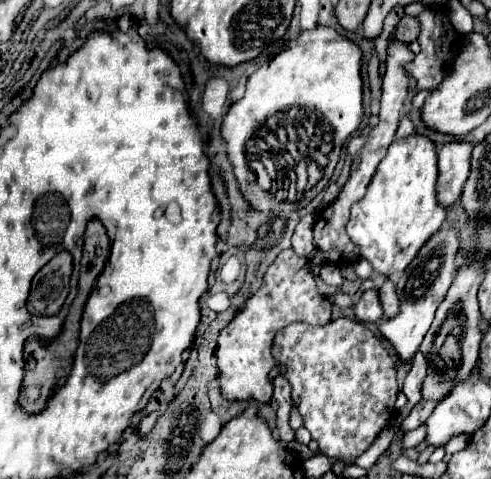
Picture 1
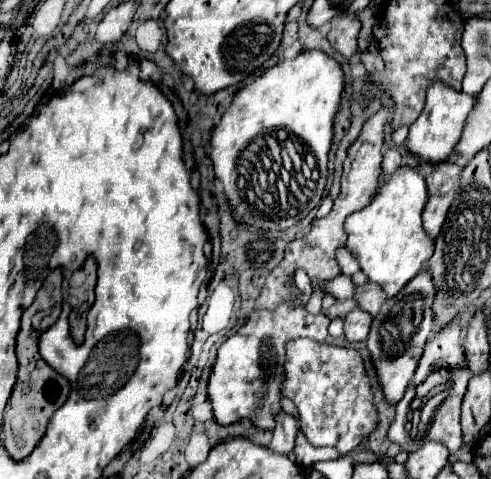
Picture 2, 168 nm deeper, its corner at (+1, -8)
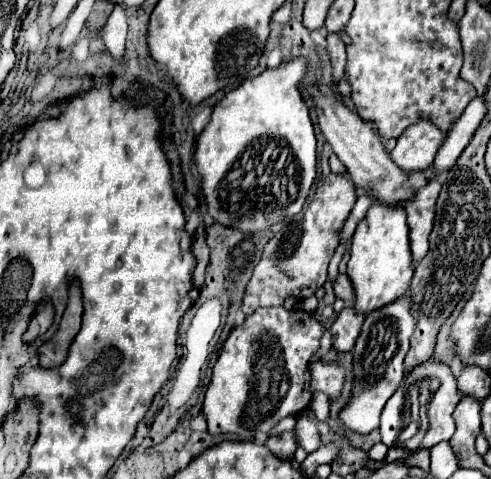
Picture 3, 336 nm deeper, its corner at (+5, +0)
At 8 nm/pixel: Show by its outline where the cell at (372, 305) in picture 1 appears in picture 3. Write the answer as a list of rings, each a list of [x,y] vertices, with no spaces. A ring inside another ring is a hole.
[[[346,306],[332,324],[332,336],[334,336],[334,348],[340,352],[348,352],[354,348],[356,338],[360,334],[364,316],[356,312],[352,306]]]

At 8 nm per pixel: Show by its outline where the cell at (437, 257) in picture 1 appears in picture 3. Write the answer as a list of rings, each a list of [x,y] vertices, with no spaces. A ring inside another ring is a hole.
[[[404,294],[398,300],[366,314],[362,332],[354,346],[354,390],[350,404],[340,412],[346,428],[368,434],[380,424],[380,414],[388,398],[398,390],[404,380],[404,358],[410,348],[410,338],[416,330],[416,320],[410,314],[410,296]]]

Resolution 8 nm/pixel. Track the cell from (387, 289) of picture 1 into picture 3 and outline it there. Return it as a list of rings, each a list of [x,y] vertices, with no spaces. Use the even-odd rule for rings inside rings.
[[[338,274],[336,282],[334,282],[334,294],[336,294],[338,298],[342,298],[342,300],[346,302],[346,306],[354,306],[354,302],[356,302],[354,286],[352,286],[352,282],[348,280],[346,274]]]

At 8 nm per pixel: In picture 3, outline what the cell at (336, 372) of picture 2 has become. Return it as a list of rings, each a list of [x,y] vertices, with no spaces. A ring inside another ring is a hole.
[[[314,360],[310,362],[308,372],[310,372],[308,388],[312,394],[324,392],[330,402],[336,402],[340,398],[344,382],[346,382],[346,370],[342,364]]]

